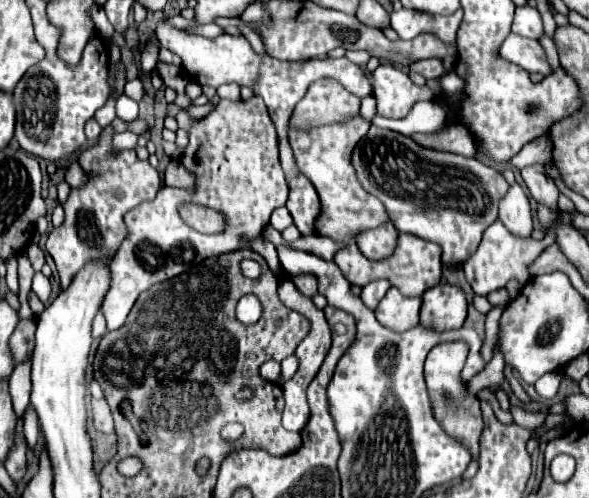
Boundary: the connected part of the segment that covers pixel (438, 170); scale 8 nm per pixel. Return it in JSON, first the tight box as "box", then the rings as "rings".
{"box":[351,126,509,266],"rings":[[[377,126],[355,146],[351,164],[365,192],[383,202],[393,226],[439,244],[447,266],[457,266],[473,254],[485,228],[497,220],[497,204],[509,190],[501,172],[475,158],[423,148],[409,136]]]}

